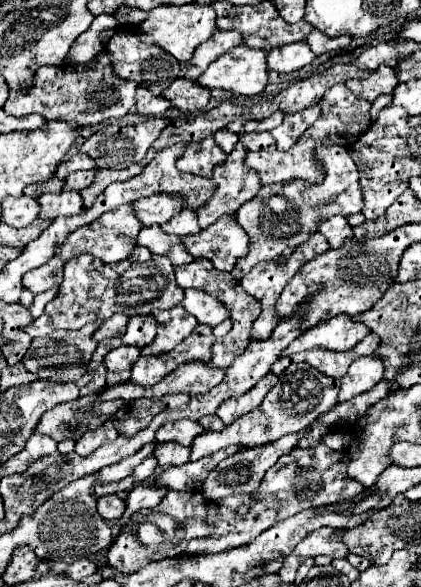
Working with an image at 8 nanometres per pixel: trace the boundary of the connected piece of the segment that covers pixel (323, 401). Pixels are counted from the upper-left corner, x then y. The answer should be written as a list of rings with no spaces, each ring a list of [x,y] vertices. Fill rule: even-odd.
[[[296,363],[294,367],[288,367],[286,373],[280,377],[278,385],[274,385],[270,395],[266,395],[264,403],[258,409],[236,419],[232,425],[224,427],[224,431],[218,431],[218,433],[204,431],[202,435],[198,435],[192,443],[192,461],[198,461],[230,445],[256,447],[256,445],[272,443],[280,439],[282,435],[298,433],[306,429],[322,413],[328,413],[330,409],[334,409],[334,405],[338,403],[338,387],[340,387],[338,379],[330,379],[322,375],[320,371],[316,371],[314,367],[306,367],[306,363]],[[298,387],[302,387],[302,397],[298,395]]]

